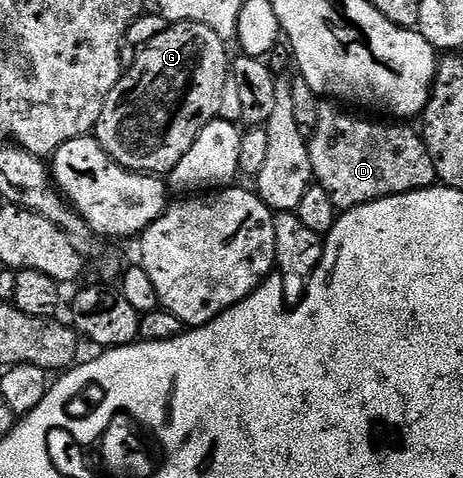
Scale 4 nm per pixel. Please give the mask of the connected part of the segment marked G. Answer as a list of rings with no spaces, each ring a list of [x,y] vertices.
[[[181,21],[166,27],[163,31],[163,35],[155,35],[155,39],[151,39],[151,43],[147,43],[145,48],[134,56],[137,58],[134,59],[133,66],[131,66],[130,69],[128,66],[128,68],[122,72],[119,83],[115,83],[111,95],[107,95],[107,103],[103,103],[103,115],[99,115],[97,128],[95,130],[97,142],[103,147],[103,151],[107,151],[107,155],[111,155],[111,159],[116,165],[122,165],[124,169],[129,169],[132,173],[168,175],[172,172],[179,161],[187,155],[187,151],[191,150],[192,144],[195,143],[199,133],[203,131],[209,123],[221,116],[223,91],[231,79],[231,53],[228,53],[225,47],[227,47],[227,41],[220,38],[211,27],[204,26],[203,23]]]

